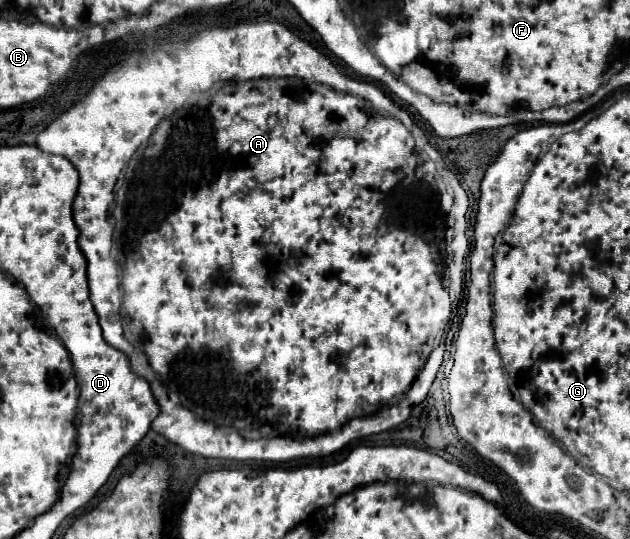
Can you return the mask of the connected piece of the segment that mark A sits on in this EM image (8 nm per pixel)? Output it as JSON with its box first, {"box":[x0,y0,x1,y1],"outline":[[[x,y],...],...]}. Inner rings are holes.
{"box":[36,22,468,462],"outline":[[[254,22],[254,24],[238,24],[238,26],[234,26],[234,28],[214,28],[214,30],[204,30],[204,32],[196,34],[194,38],[190,38],[188,42],[174,44],[174,46],[170,46],[168,50],[156,50],[156,52],[152,52],[152,54],[140,54],[140,52],[126,54],[118,66],[110,68],[110,70],[108,70],[108,72],[94,84],[94,88],[90,90],[90,94],[88,94],[82,102],[74,104],[68,112],[64,112],[60,118],[56,118],[56,120],[54,120],[44,132],[40,132],[38,138],[36,138],[36,146],[38,146],[40,150],[44,150],[44,152],[48,152],[48,154],[60,154],[60,156],[68,158],[68,160],[76,166],[76,170],[78,170],[78,174],[80,174],[80,186],[78,186],[78,194],[76,194],[76,200],[74,200],[74,222],[76,222],[76,226],[78,226],[78,230],[80,230],[78,244],[80,244],[80,248],[82,248],[82,252],[84,252],[84,256],[86,256],[86,260],[88,260],[90,300],[92,300],[92,304],[94,304],[94,308],[96,308],[96,314],[98,314],[98,318],[100,318],[100,326],[102,326],[102,330],[104,330],[104,338],[106,338],[106,342],[108,342],[110,346],[122,350],[122,352],[130,358],[130,362],[132,362],[132,370],[136,370],[136,374],[144,376],[144,378],[150,382],[152,392],[154,392],[154,396],[156,396],[156,400],[158,400],[158,404],[160,404],[160,410],[162,410],[162,412],[156,416],[156,420],[152,422],[152,430],[156,430],[158,434],[166,436],[170,442],[182,446],[184,450],[188,450],[188,452],[192,452],[192,454],[200,454],[200,456],[204,456],[204,458],[266,460],[266,462],[288,462],[288,460],[296,460],[296,458],[320,458],[320,456],[334,454],[334,452],[342,450],[344,446],[348,446],[350,442],[354,442],[354,440],[358,440],[358,438],[364,438],[364,436],[370,436],[370,434],[378,434],[378,432],[384,432],[384,430],[390,430],[390,428],[396,428],[398,424],[402,424],[402,422],[410,416],[410,408],[416,406],[416,404],[420,404],[420,402],[426,398],[426,394],[428,394],[428,390],[430,390],[430,386],[432,386],[432,382],[434,382],[434,376],[436,376],[436,372],[438,372],[438,368],[440,368],[440,364],[442,364],[444,348],[436,348],[436,350],[432,352],[432,342],[434,342],[434,336],[436,336],[436,332],[440,330],[442,322],[450,316],[450,298],[448,298],[448,290],[444,288],[444,276],[446,276],[446,268],[448,268],[446,262],[450,262],[448,256],[454,254],[454,248],[456,248],[458,244],[468,244],[466,234],[464,234],[464,232],[466,232],[466,218],[462,218],[462,216],[464,216],[464,214],[462,214],[464,208],[462,208],[462,206],[452,206],[452,196],[448,196],[448,192],[444,192],[444,196],[440,196],[440,192],[428,192],[428,188],[432,188],[432,184],[436,184],[436,164],[432,164],[432,155],[441,155],[441,151],[437,147],[440,146],[442,137],[438,136],[436,132],[432,130],[432,132],[429,131],[429,134],[425,131],[426,140],[424,140],[424,138],[422,138],[422,140],[416,140],[416,136],[412,136],[412,132],[414,132],[414,122],[410,120],[410,116],[408,116],[402,108],[398,108],[390,98],[386,98],[386,96],[382,94],[382,90],[377,86],[374,86],[374,84],[355,80],[344,74],[339,69],[338,65],[342,63],[346,66],[348,65],[333,52],[332,54],[337,58],[336,60],[328,59],[324,54],[320,54],[312,44],[308,44],[308,42],[302,40],[302,38],[298,38],[296,34],[292,34],[286,26],[282,26],[282,24],[278,24],[278,22]],[[286,76],[296,76],[296,78],[304,78],[304,80],[252,80],[252,78],[286,78]],[[234,78],[236,78],[236,80],[246,80],[246,82],[224,82],[224,84],[218,88],[218,92],[209,91],[214,82],[234,80]],[[166,116],[170,116],[172,120],[166,120],[166,122],[160,126],[160,132],[156,134],[156,140],[158,140],[158,136],[162,136],[160,142],[164,142],[164,144],[160,144],[160,148],[146,148],[146,150],[138,156],[136,166],[130,168],[130,170],[124,174],[122,184],[120,184],[120,188],[118,188],[118,192],[116,192],[116,200],[114,200],[114,184],[116,184],[116,180],[118,180],[118,174],[120,174],[122,168],[128,164],[128,160],[132,158],[132,154],[134,154],[142,144],[148,142],[148,138],[152,136],[152,132],[154,132],[154,128],[158,126],[158,122],[160,122],[162,118],[166,118]],[[112,202],[114,202],[114,208],[112,208],[114,236],[112,236],[112,226],[110,226],[110,222],[108,222],[108,206],[110,206]],[[118,262],[120,262],[122,272],[124,272],[124,278],[122,278],[122,288],[124,288],[124,316],[126,316],[130,322],[134,322],[136,326],[140,326],[140,332],[142,332],[142,334],[146,334],[148,340],[146,340],[144,352],[146,352],[148,358],[142,354],[142,350],[140,350],[138,346],[134,346],[134,344],[124,336],[124,328],[122,328],[122,324],[120,324],[120,320],[122,320],[122,318],[120,318],[122,290],[120,290],[120,266],[118,266]],[[160,380],[164,382],[164,386],[166,386],[170,392],[174,390],[174,392],[180,396],[180,402],[182,402],[186,408],[182,408],[180,404],[172,404],[172,402],[170,402],[168,392],[166,392],[166,388],[162,386]],[[404,392],[406,392],[406,400],[400,400],[400,404],[396,404],[396,406],[388,406],[392,398],[398,398],[398,396],[402,396]],[[234,430],[238,430],[238,432],[240,432],[242,436],[246,436],[246,438],[250,438],[250,436],[272,436],[272,434],[276,434],[276,438],[246,440],[246,438],[242,438],[242,436],[240,436],[238,432],[234,432]],[[278,434],[304,434],[304,436],[316,436],[316,438],[296,440],[296,438],[278,436]]]}

